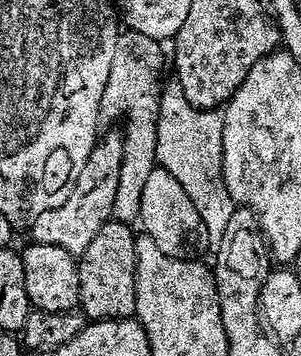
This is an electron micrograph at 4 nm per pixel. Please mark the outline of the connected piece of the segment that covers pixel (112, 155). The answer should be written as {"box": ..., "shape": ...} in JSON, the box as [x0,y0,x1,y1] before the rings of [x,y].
{"box":[30,130,126,249],"shape":[[[121,130],[110,131],[99,138],[94,152],[88,157],[88,165],[84,165],[84,173],[76,181],[68,201],[56,205],[56,209],[44,209],[44,213],[33,216],[30,231],[33,242],[59,243],[71,249],[84,249],[100,233],[105,223],[109,223],[114,215],[114,206],[122,184],[122,164],[126,158],[126,145]]]}

